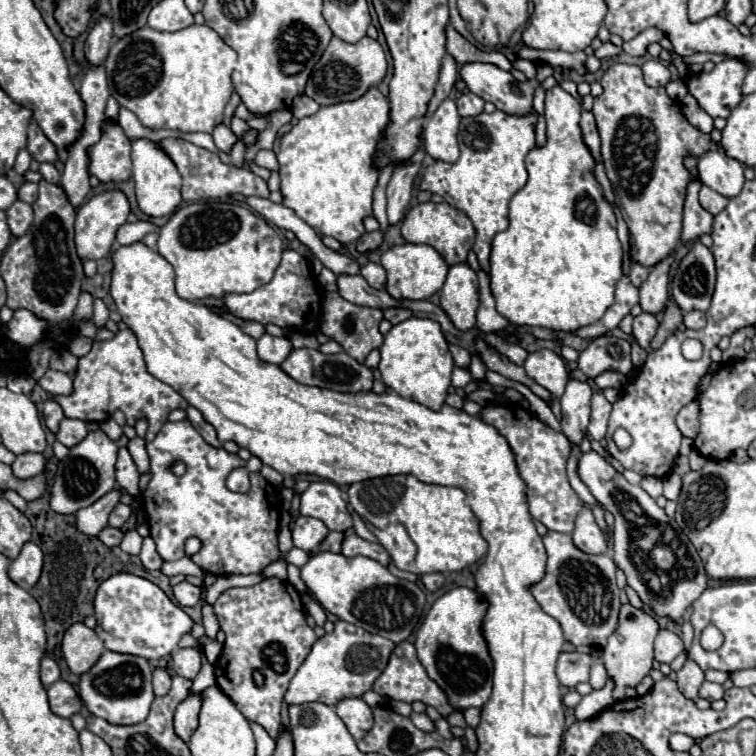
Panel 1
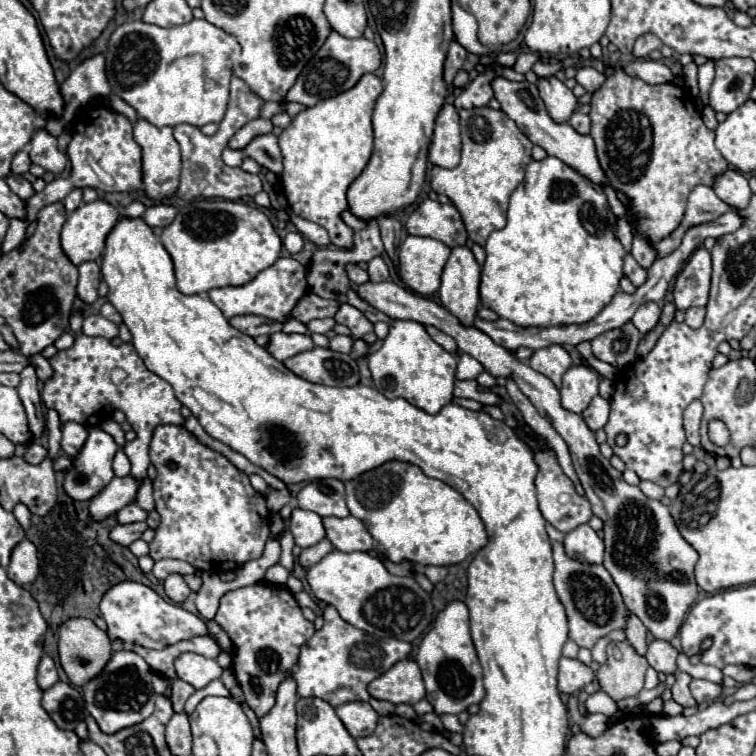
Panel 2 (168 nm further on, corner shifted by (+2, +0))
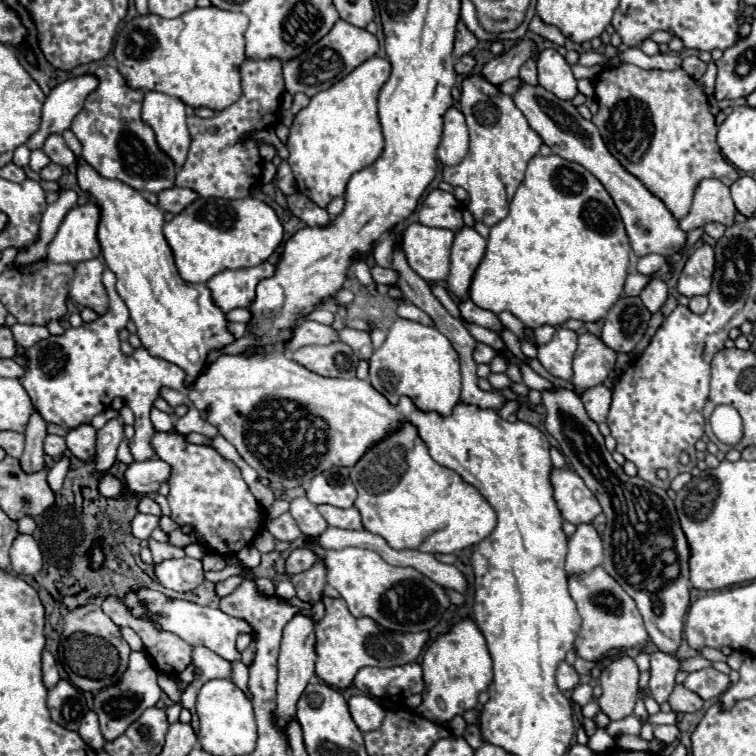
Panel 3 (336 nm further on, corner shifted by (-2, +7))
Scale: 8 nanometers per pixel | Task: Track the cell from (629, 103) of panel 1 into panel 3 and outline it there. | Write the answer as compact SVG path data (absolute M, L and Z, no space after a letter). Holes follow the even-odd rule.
M620 64L616 68L602 70L596 78L596 102L598 112L592 122L598 126L608 150L620 160L620 164L640 178L650 192L654 192L668 210L680 220L680 212L692 206L694 190L704 178L718 178L726 186L738 180L738 170L724 162L716 144L716 124L708 110L708 98L700 84L690 78L682 68L678 70L644 70L634 64Z

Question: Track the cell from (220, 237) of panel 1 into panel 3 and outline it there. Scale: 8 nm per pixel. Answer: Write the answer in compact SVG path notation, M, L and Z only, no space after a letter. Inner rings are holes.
M198 198L164 224L164 238L172 248L180 276L186 282L208 282L222 270L266 262L282 242L282 224L270 206L256 198Z

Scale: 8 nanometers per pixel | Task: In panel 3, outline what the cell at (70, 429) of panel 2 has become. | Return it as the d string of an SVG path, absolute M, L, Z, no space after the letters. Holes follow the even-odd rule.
M90 424L78 426L70 430L70 434L66 436L66 444L76 458L90 460L96 454L96 430Z

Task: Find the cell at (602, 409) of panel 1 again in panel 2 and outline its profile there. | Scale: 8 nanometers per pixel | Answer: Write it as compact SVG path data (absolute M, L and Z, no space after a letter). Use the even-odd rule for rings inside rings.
M596 395L588 405L588 409L582 413L582 417L592 431L598 431L608 423L608 413L610 413L610 403L600 395Z

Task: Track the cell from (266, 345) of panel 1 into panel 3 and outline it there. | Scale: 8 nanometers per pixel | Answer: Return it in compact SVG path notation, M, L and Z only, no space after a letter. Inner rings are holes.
M300 320L300 324L294 326L292 340L284 344L284 350L298 350L302 346L310 344L332 344L338 340L338 332L332 326L314 322L314 320Z

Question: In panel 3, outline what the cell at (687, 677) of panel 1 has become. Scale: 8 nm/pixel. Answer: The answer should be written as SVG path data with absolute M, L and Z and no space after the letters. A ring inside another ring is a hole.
M674 686L668 704L674 712L698 712L702 708L702 698L690 690L686 690L684 686Z

